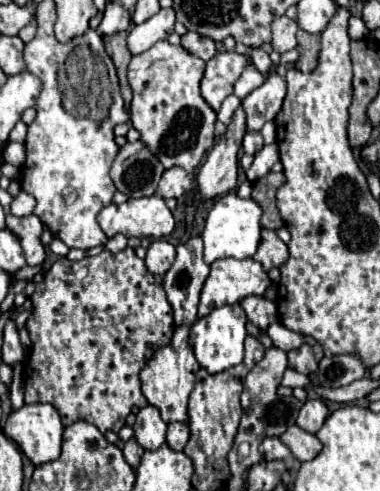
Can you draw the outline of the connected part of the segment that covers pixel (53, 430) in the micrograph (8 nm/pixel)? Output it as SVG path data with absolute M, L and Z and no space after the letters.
M36 403L36 405L24 405L22 409L16 409L10 413L4 425L4 433L24 451L24 455L34 465L44 465L60 457L60 445L62 445L62 433L64 425L60 419L60 413L50 403Z

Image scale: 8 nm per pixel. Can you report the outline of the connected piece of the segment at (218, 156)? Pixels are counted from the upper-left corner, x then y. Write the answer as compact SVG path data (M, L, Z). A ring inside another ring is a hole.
M240 105L234 111L234 117L220 139L208 153L200 173L198 173L198 189L204 199L222 197L230 193L238 185L238 151L242 147L242 139L246 133L246 113Z

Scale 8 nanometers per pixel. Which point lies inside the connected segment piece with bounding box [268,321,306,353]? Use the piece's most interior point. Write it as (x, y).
(284, 339)

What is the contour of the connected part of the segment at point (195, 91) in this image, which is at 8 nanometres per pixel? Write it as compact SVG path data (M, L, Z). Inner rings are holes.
M168 41L156 43L130 61L128 81L134 93L130 121L140 131L140 139L162 161L164 169L182 167L192 173L214 145L216 111L200 95L204 67L206 63L200 57L194 57L184 47L174 47Z

